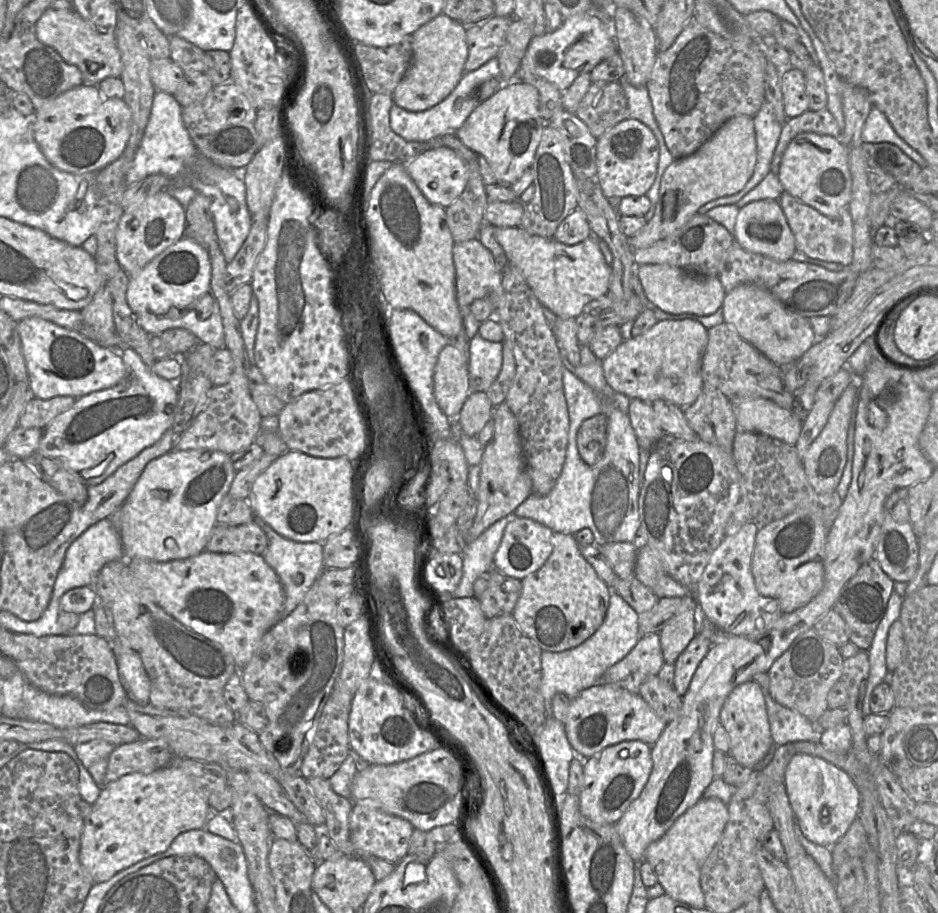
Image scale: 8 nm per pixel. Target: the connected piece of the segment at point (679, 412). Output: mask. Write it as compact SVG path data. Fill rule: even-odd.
M662 399L651 402L651 406L665 434L684 440L698 438L689 426L683 409Z

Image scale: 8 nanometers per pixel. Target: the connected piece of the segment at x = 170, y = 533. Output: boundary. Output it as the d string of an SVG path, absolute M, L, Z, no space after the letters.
M173 449L150 461L118 509L120 528L117 532L124 560L128 563L132 558L143 558L167 562L193 557L205 551L211 532L217 524L218 507L229 493L235 475L230 455L221 451Z

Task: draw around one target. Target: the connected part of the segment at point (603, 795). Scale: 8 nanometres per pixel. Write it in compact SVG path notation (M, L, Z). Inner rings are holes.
M639 740L608 746L587 758L583 765L583 786L579 797L581 814L595 823L614 825L642 792L652 767L651 745Z

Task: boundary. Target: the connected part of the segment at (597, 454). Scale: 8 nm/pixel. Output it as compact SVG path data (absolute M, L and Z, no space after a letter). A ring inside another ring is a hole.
M595 415L585 420L577 432L577 449L587 465L595 465L604 454L607 438L607 417Z

